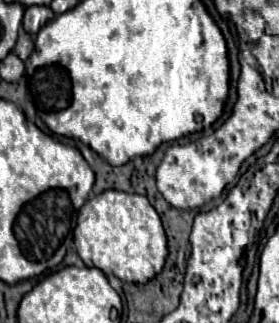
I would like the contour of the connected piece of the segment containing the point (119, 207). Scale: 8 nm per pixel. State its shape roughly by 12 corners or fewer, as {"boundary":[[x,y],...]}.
{"boundary":[[105,190],[73,230],[85,266],[145,284],[167,260],[141,194]]}

